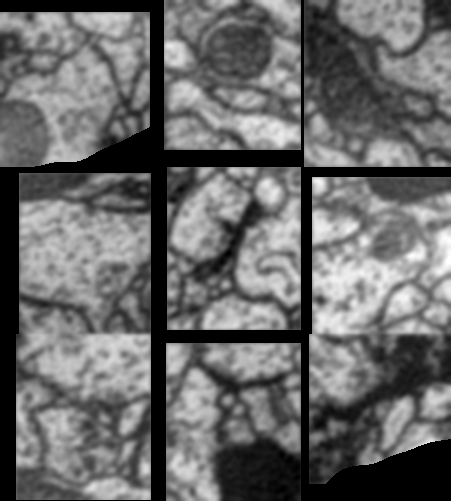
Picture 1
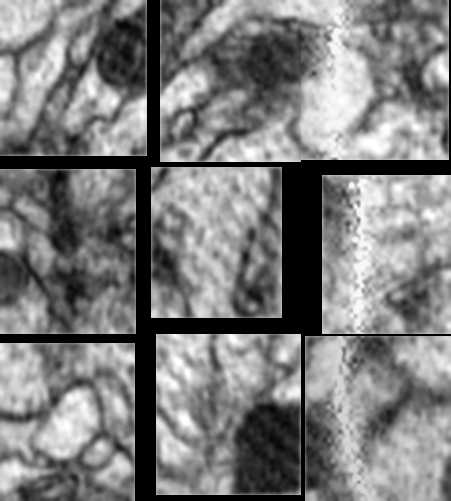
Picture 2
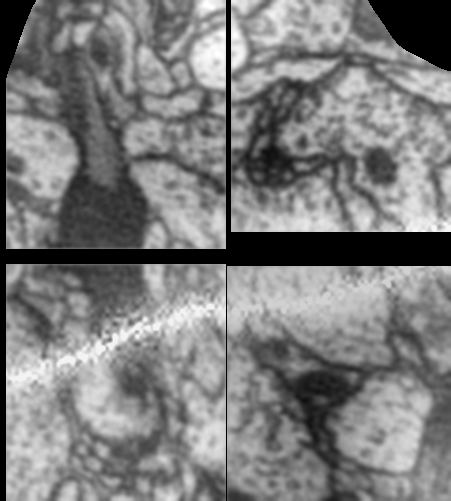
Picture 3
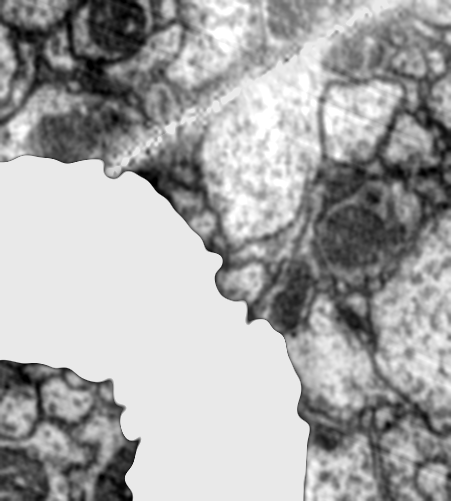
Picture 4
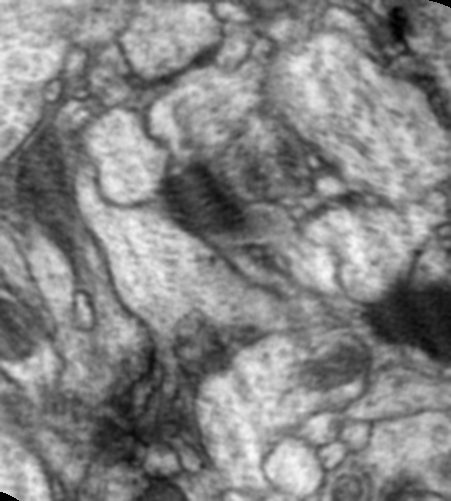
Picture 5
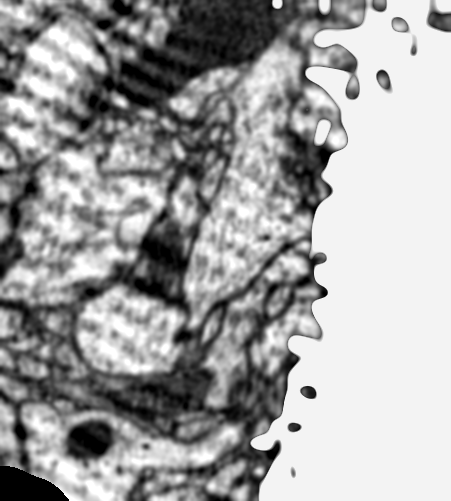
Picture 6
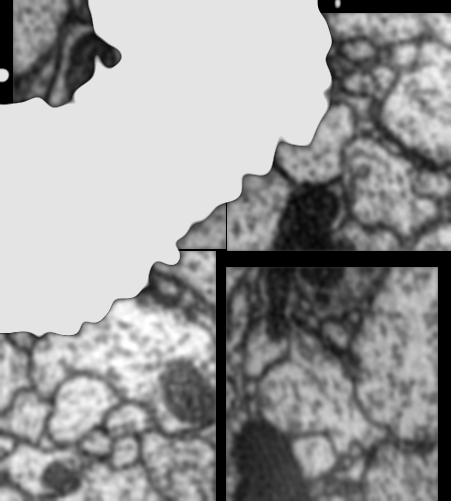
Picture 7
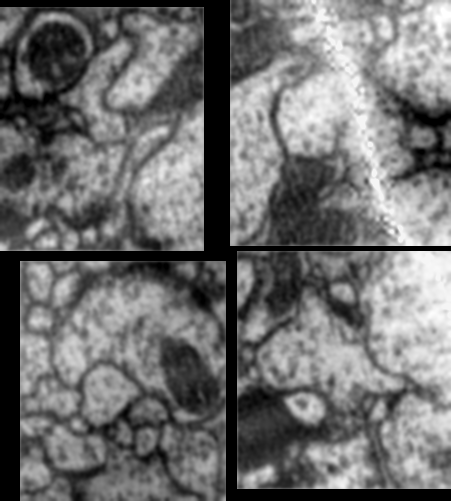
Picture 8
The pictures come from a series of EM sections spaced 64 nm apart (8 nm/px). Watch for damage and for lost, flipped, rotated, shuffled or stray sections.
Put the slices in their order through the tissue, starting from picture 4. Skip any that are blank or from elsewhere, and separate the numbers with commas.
4, 8, 7, 5, 1, 2, 6, 3

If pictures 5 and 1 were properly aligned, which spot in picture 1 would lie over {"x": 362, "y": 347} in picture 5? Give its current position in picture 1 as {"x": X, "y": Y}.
{"x": 395, "y": 216}

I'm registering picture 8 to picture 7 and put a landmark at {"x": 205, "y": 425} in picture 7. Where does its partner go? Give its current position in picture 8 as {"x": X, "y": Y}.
{"x": 210, "y": 419}

